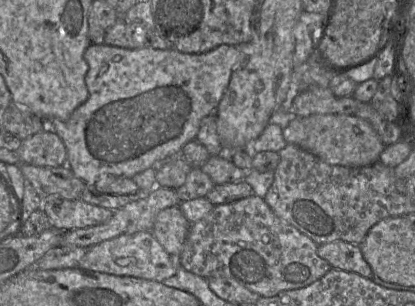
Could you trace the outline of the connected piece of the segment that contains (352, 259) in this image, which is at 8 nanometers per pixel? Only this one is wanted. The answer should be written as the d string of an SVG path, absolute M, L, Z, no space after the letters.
M336 240L318 245L317 254L333 268L354 272L371 280L374 276L357 244Z

